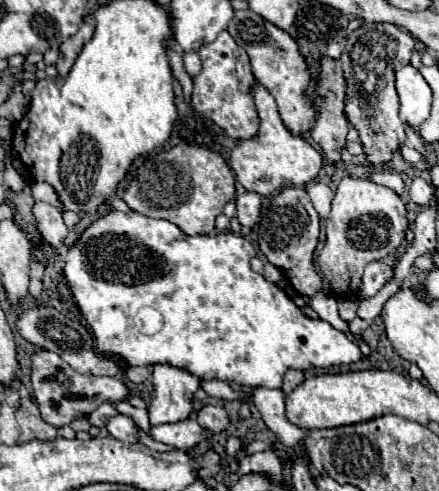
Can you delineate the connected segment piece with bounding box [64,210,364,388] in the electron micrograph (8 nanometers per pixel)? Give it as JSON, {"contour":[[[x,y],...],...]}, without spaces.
{"contour":[[[112,210],[110,214],[98,218],[74,244],[74,248],[68,250],[66,254],[66,264],[64,264],[64,276],[70,284],[70,290],[74,294],[74,300],[80,308],[80,312],[86,316],[94,338],[96,338],[96,350],[100,354],[106,356],[120,356],[124,358],[130,366],[150,366],[150,364],[170,364],[176,368],[184,368],[190,374],[198,376],[200,380],[222,380],[222,382],[236,382],[240,386],[248,386],[248,388],[280,388],[282,386],[282,378],[286,374],[286,370],[290,368],[300,368],[300,370],[316,370],[316,368],[332,368],[332,366],[342,366],[342,364],[352,364],[364,358],[364,354],[360,352],[360,348],[350,342],[342,332],[338,332],[336,328],[332,328],[328,322],[322,320],[312,320],[308,316],[302,314],[302,310],[294,304],[292,298],[288,298],[288,294],[278,288],[276,284],[268,282],[264,276],[260,276],[258,272],[252,270],[250,260],[256,256],[254,246],[236,234],[216,234],[216,236],[186,236],[184,232],[180,234],[180,228],[168,220],[156,220],[156,218],[148,218],[144,214],[138,212],[116,212]]]}

